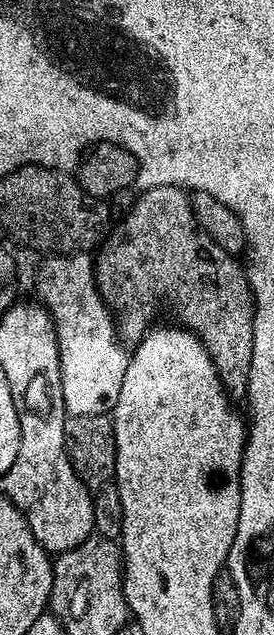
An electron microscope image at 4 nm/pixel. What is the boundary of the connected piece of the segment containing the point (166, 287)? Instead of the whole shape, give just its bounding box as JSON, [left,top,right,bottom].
[93,186,255,400]

